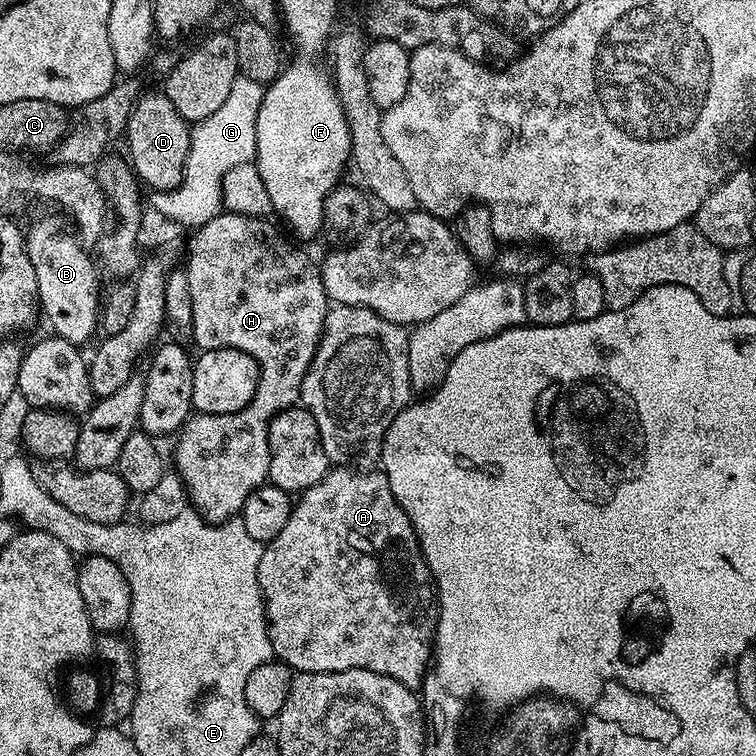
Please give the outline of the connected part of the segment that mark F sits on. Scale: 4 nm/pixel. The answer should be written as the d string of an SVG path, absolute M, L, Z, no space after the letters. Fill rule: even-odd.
M300 64L281 74L264 89L256 123L256 159L262 186L270 194L273 213L281 216L300 236L321 235L324 227L324 203L341 183L344 167L349 167L352 138L340 95L331 75L316 64Z

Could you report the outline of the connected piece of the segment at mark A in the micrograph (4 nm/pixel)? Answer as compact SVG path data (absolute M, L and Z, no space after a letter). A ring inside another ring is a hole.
M332 466L322 479L305 492L299 493L293 503L292 513L272 540L263 545L264 553L256 577L260 579L260 592L264 595L264 618L268 621L268 637L272 643L275 659L296 672L341 672L342 670L370 670L402 682L408 688L419 689L434 656L437 609L434 607L434 585L428 563L420 553L416 531L402 506L390 490L390 482L383 471L355 472L352 466Z

